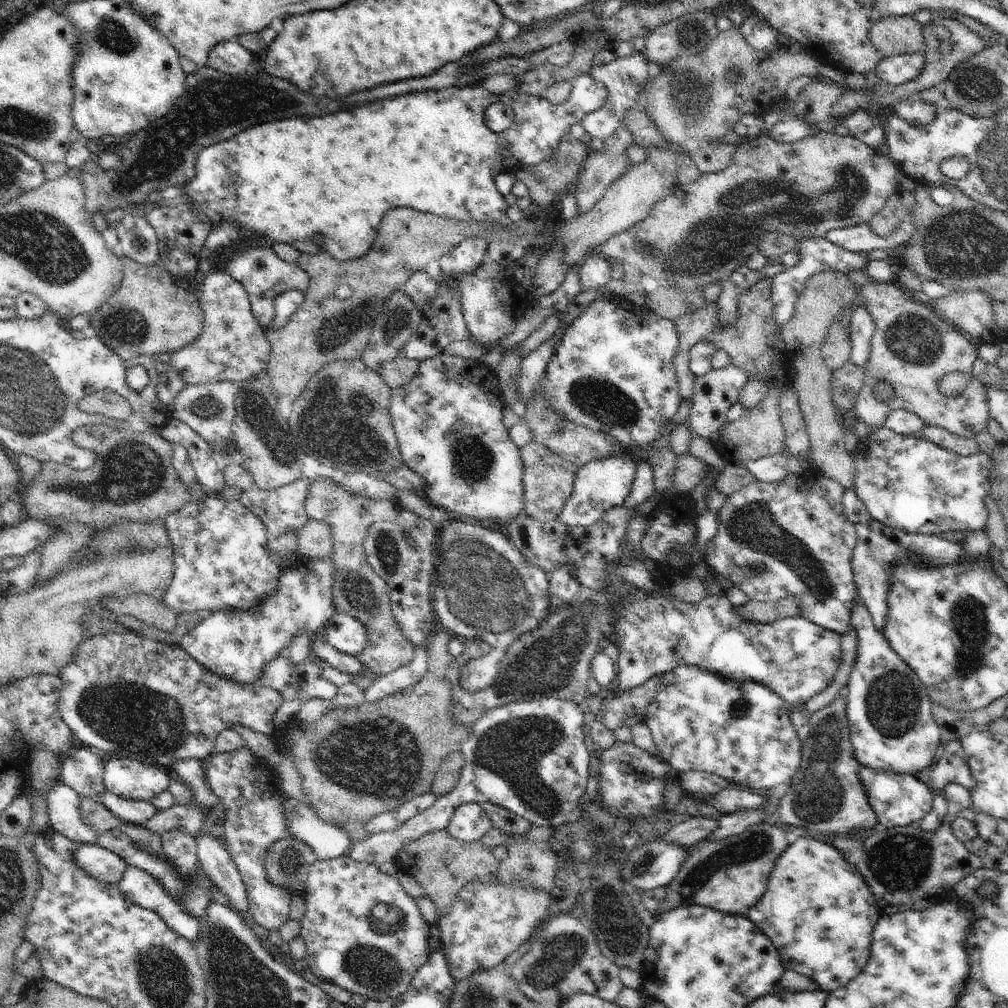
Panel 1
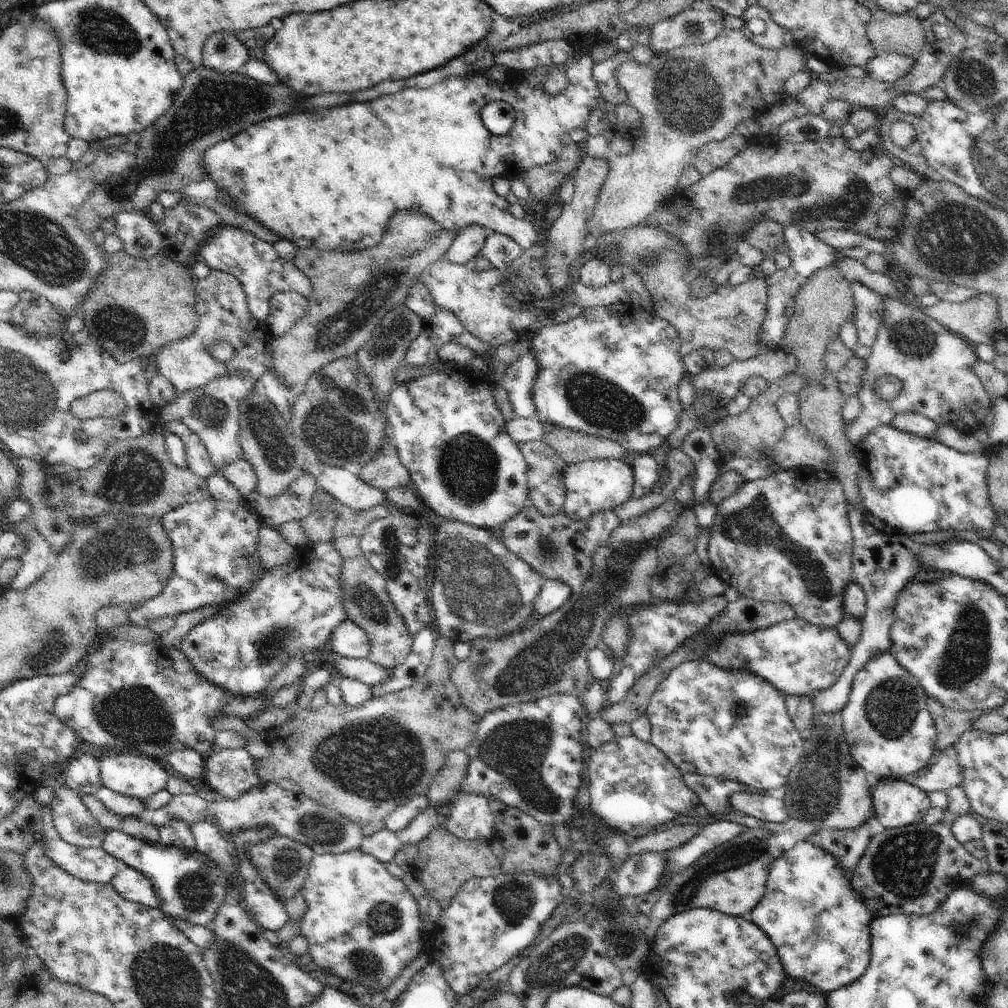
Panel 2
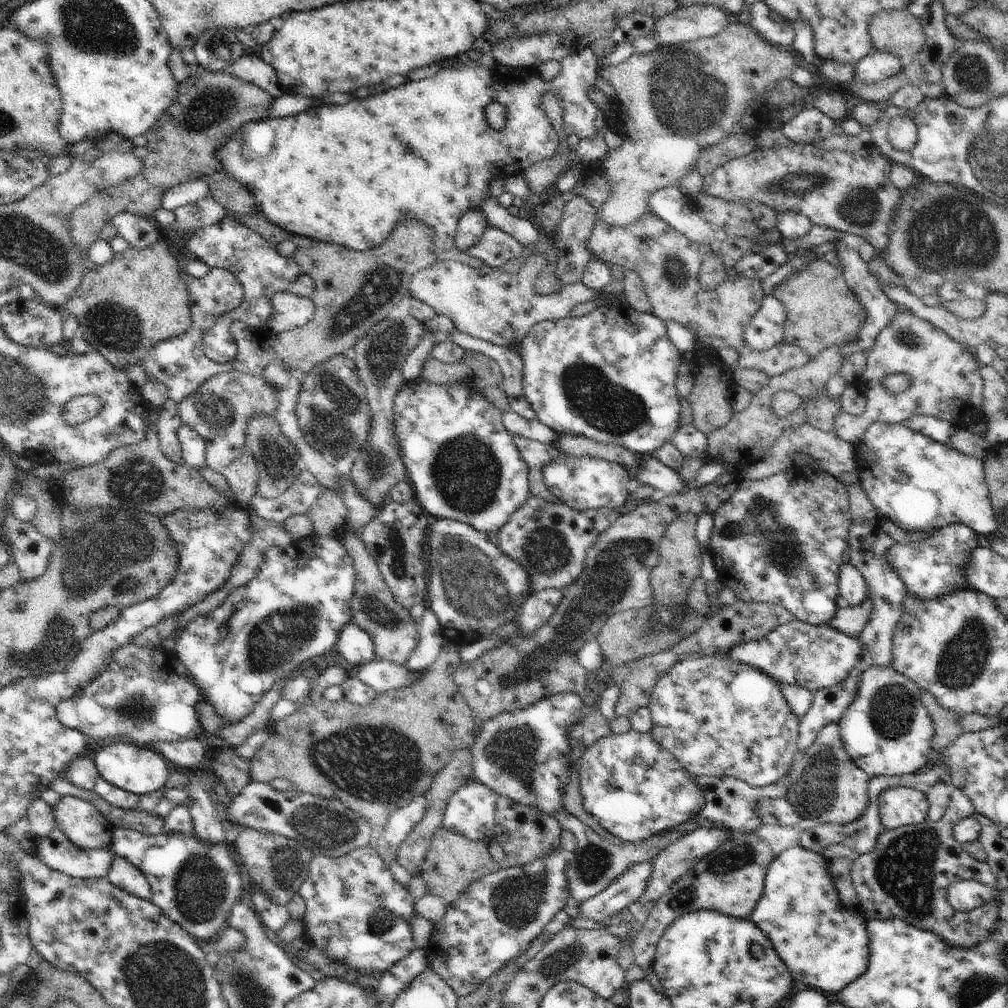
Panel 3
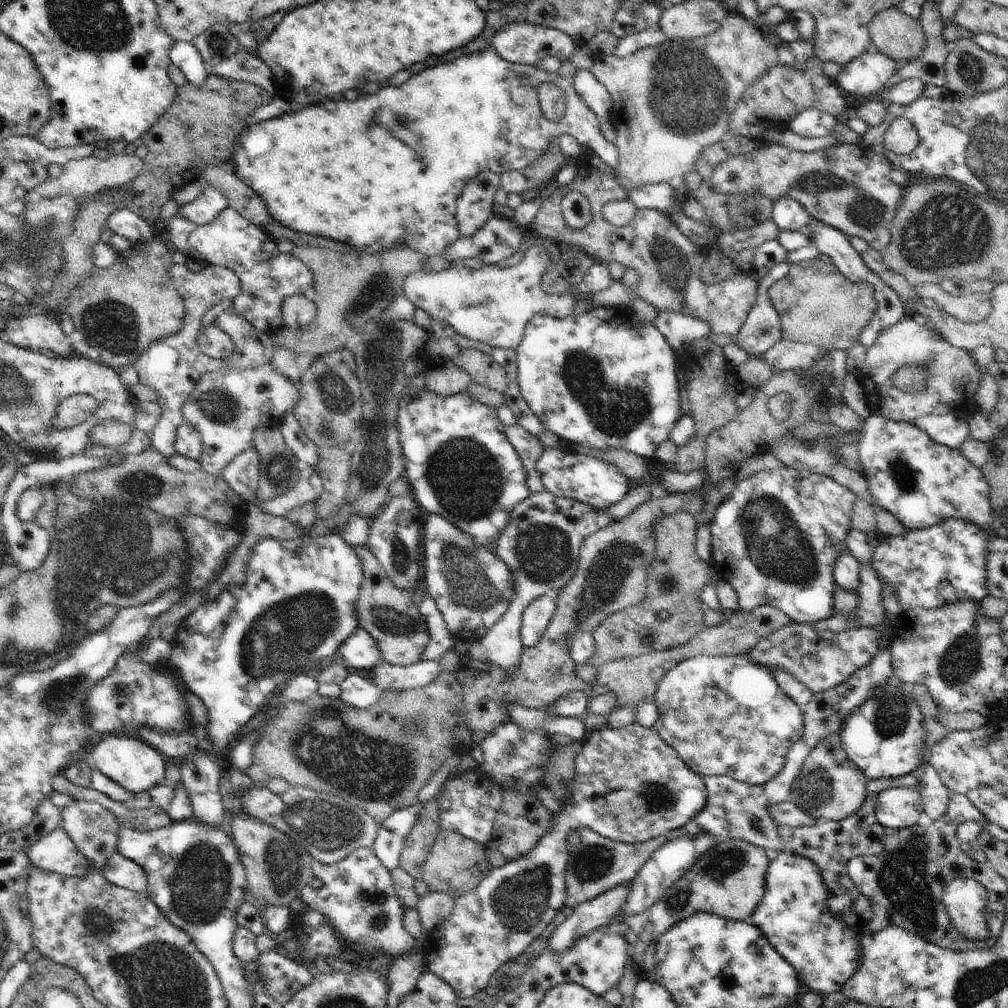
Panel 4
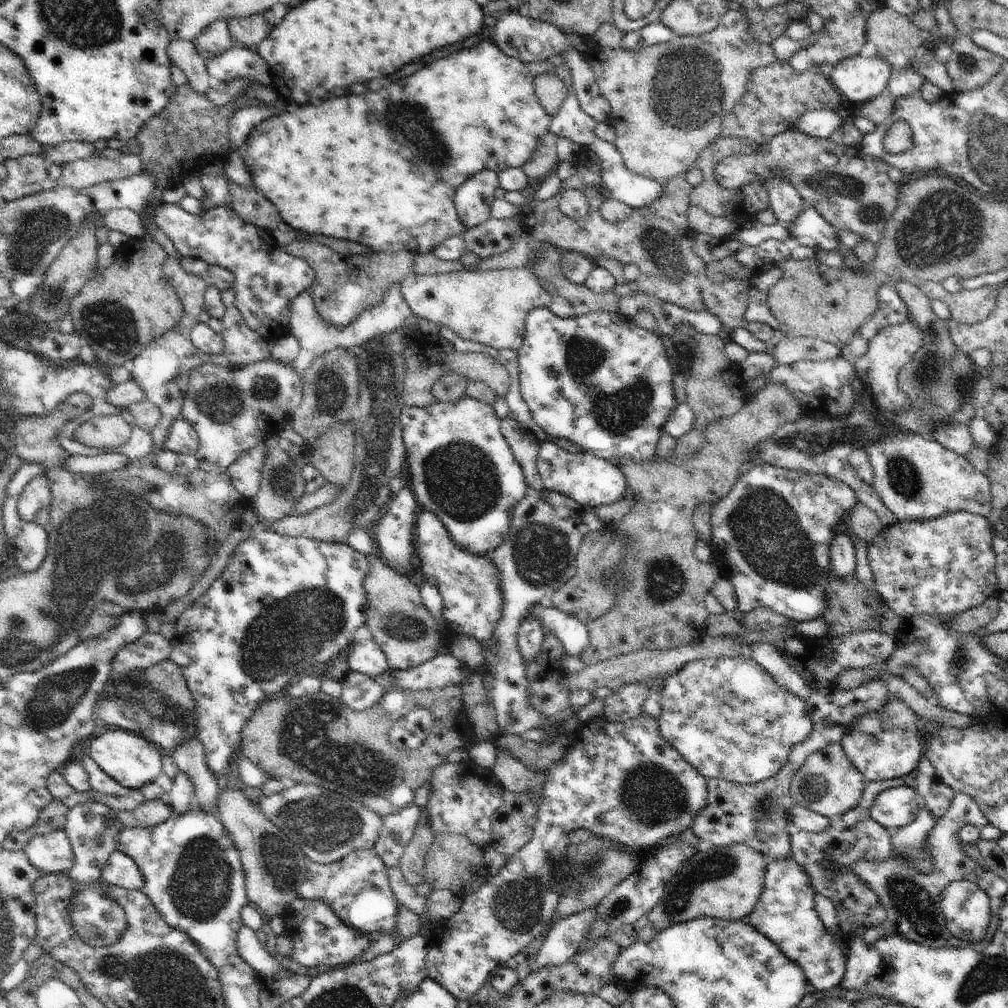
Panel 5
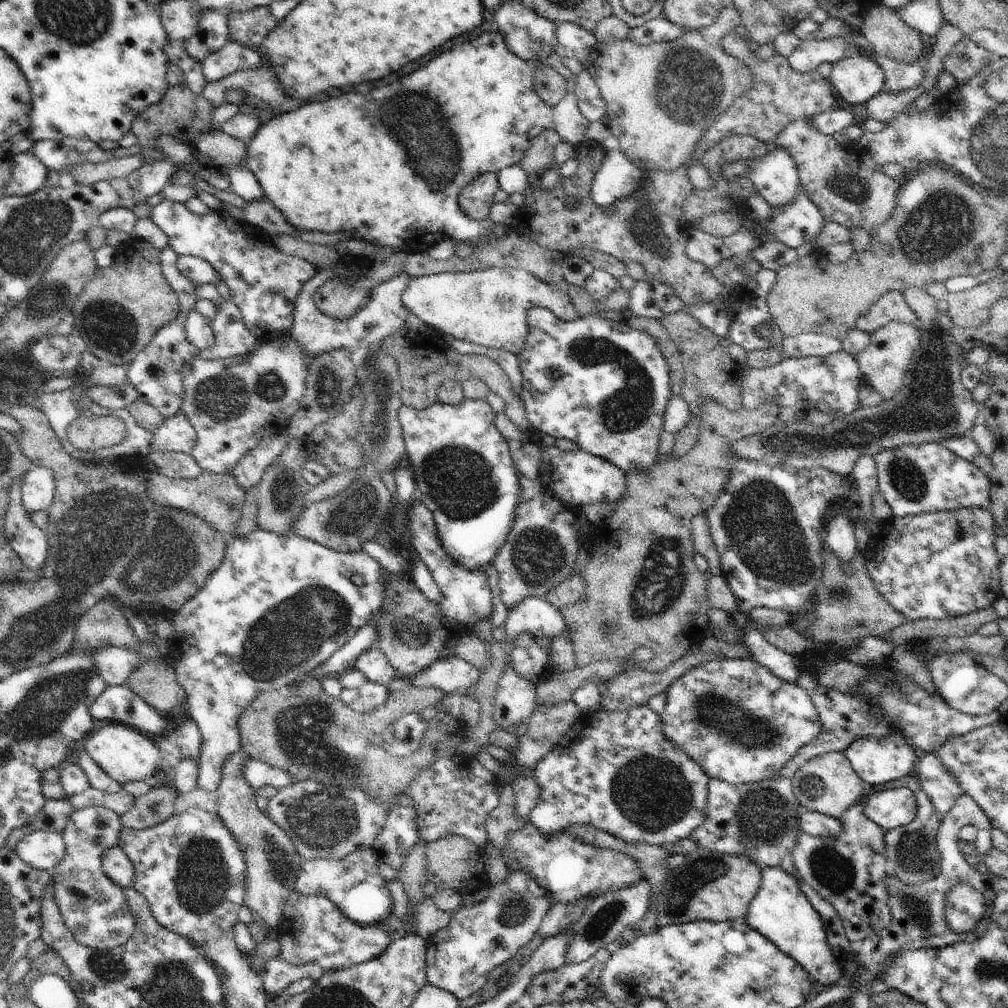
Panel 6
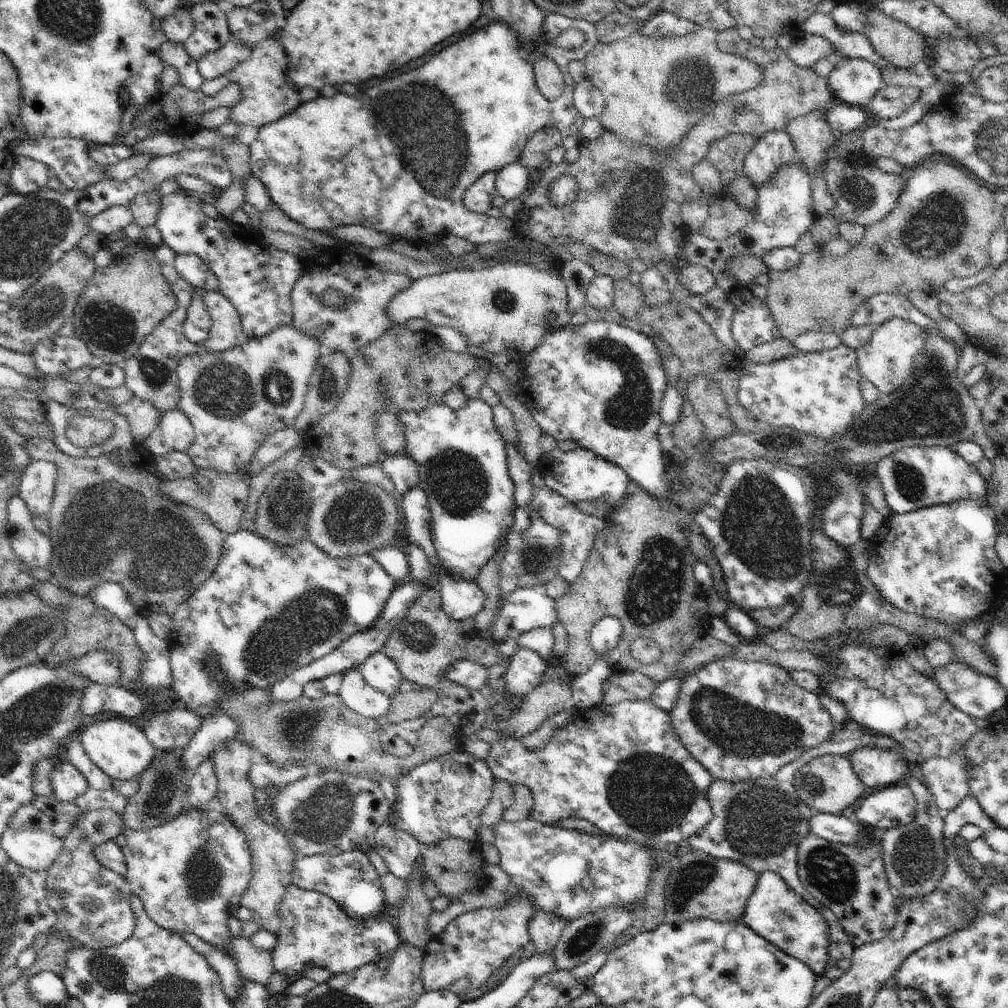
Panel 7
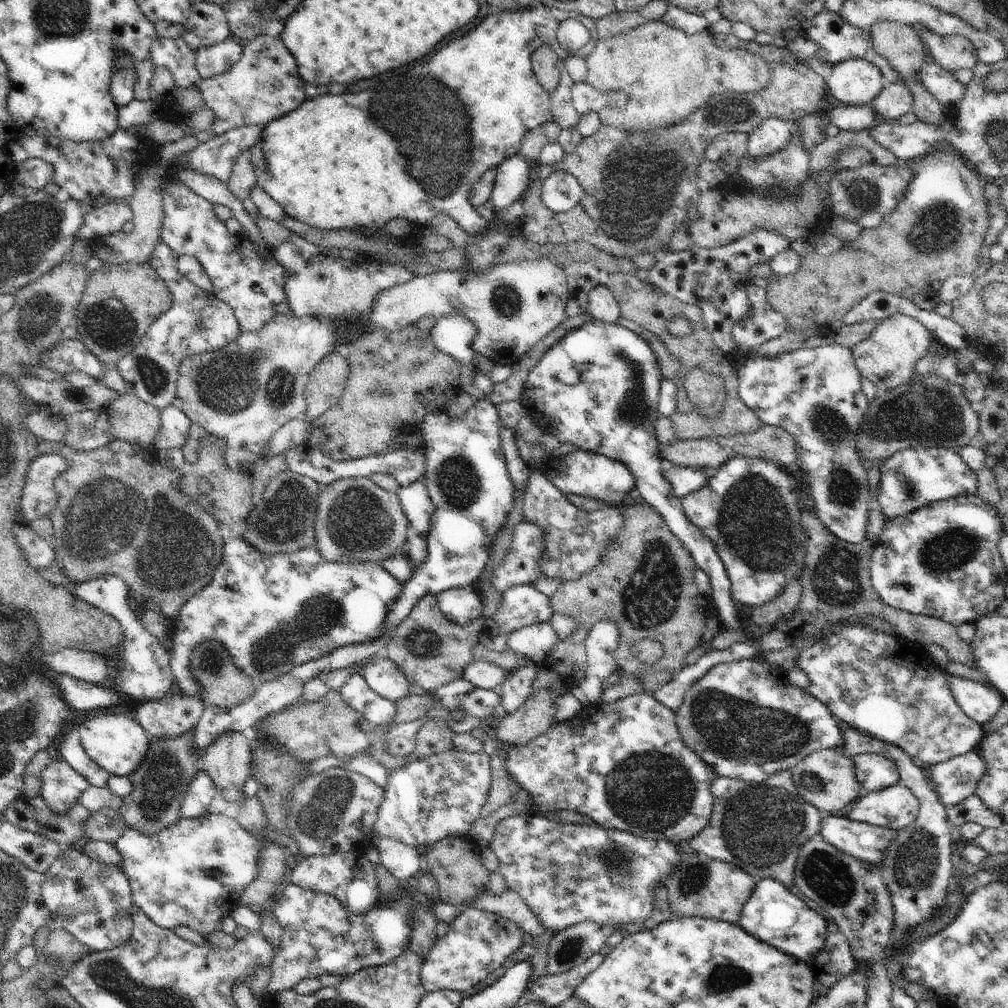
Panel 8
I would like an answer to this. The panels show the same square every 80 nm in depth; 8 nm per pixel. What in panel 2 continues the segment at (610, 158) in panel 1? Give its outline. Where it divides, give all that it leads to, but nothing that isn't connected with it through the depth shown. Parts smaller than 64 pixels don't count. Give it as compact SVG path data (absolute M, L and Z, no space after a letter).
M609 155L600 158L591 156L582 158L580 166L574 172L575 191L572 202L569 205L562 205L561 215L552 223L549 230L550 237L545 247L544 267L548 282L554 292L560 291L569 282L570 264L591 245L592 239L587 231L587 222L593 215L595 204L611 167L607 161L608 157Z

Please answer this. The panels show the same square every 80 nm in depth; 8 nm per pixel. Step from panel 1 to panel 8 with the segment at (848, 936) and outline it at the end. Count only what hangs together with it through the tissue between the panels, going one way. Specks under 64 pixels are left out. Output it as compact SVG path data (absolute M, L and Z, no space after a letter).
M766 877L757 882L737 922L749 935L771 944L807 965L825 947L828 923L779 880Z

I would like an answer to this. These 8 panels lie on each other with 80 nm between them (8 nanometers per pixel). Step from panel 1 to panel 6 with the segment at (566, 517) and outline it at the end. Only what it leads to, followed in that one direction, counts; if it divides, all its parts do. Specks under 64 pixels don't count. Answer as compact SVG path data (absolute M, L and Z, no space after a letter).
M556 446L543 448L539 462L540 482L548 492L579 508L597 503L620 503L627 492L626 474L608 460L582 449L562 452Z

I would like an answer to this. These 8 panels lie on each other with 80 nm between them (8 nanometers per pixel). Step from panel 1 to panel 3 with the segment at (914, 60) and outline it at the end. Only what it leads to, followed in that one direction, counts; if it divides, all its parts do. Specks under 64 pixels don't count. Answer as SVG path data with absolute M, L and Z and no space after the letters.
M873 51L854 65L856 74L854 81L879 83L896 76L903 68L903 60L892 53Z

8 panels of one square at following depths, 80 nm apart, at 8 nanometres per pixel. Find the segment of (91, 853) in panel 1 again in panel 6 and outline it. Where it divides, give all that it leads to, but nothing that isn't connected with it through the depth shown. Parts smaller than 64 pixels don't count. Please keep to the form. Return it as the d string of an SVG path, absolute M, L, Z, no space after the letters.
M38 830L21 838L13 850L34 869L53 872L66 857L63 834Z

